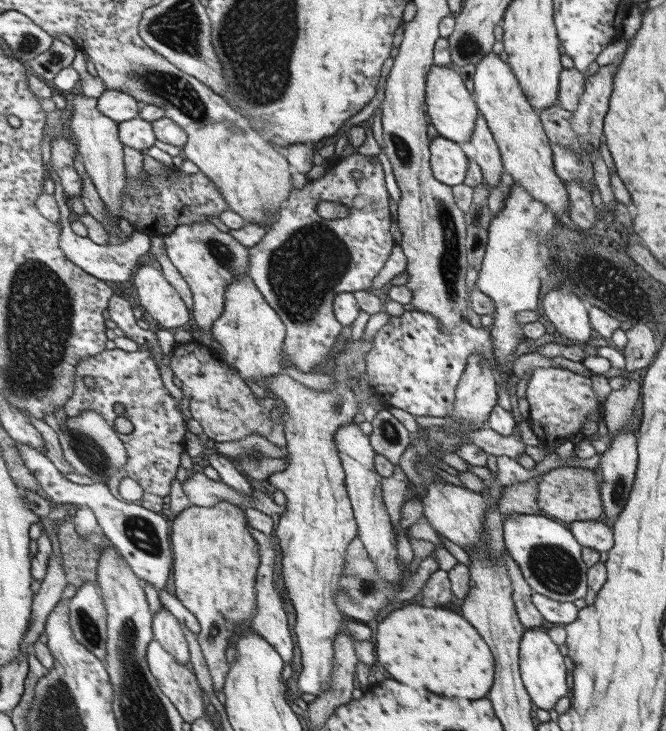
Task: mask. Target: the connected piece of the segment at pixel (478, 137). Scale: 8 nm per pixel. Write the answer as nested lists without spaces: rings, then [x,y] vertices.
[[[483,116],[478,118],[478,125],[475,127],[471,143],[476,149],[475,159],[481,167],[481,171],[484,172],[483,182],[489,188],[493,188],[495,184],[500,182],[500,177],[505,172],[505,168],[500,149],[493,139],[493,134],[490,132]]]

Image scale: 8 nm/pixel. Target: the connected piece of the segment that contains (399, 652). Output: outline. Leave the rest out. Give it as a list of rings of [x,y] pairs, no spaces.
[[[404,606],[400,610],[394,610],[376,628],[376,654],[378,654],[378,662],[392,674],[394,680],[414,688],[420,688],[420,684],[424,684],[426,690],[419,690],[420,696],[440,694],[448,700],[452,698],[478,700],[484,698],[492,688],[494,658],[486,642],[480,638],[474,626],[470,626],[462,616],[458,616],[452,610],[424,608],[424,606]]]

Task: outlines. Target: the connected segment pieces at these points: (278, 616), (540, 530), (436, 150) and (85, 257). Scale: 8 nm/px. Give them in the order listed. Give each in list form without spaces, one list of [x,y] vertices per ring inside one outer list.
[[[250,527],[253,531],[253,535],[257,538],[258,544],[261,546],[262,559],[257,580],[260,609],[250,627],[253,632],[273,643],[285,661],[290,664],[292,660],[294,660],[296,640],[294,640],[294,632],[292,632],[292,626],[290,626],[288,610],[286,610],[286,606],[284,606],[284,598],[282,598],[282,594],[280,594],[280,590],[278,590],[278,586],[276,586],[276,562],[278,562],[278,552],[276,552],[276,546],[274,546],[274,537],[257,528]]]
[[[510,514],[506,518],[506,546],[534,593],[560,602],[574,602],[587,596],[589,566],[584,561],[583,546],[572,533],[549,516]]]
[[[442,136],[433,140],[433,175],[448,186],[465,182],[468,177],[468,158],[462,152],[460,144]]]
[[[52,162],[47,165],[50,166],[50,177],[55,184],[55,192],[53,195],[56,196],[58,204],[60,204],[60,210],[62,210],[62,220],[60,220],[62,227],[61,243],[63,249],[66,251],[67,257],[71,258],[75,263],[78,263],[90,274],[101,278],[109,284],[111,282],[128,282],[128,280],[134,280],[135,273],[140,267],[140,258],[142,258],[142,255],[148,253],[146,238],[137,234],[122,244],[112,245],[111,243],[108,243],[107,245],[101,245],[94,242],[89,236],[80,236],[74,230],[72,219],[69,217],[71,216],[71,208],[69,201],[66,200],[66,190],[62,184],[62,178],[56,172]]]

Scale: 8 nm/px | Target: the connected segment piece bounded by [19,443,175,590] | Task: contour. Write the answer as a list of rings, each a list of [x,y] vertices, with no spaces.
[[[19,443],[27,465],[41,482],[42,488],[57,505],[72,503],[92,508],[101,523],[102,532],[118,547],[126,560],[145,582],[155,584],[159,590],[165,589],[175,570],[175,550],[173,549],[173,524],[162,513],[152,512],[138,502],[118,500],[107,484],[103,482],[81,485],[68,480],[56,463],[45,453],[29,444]]]

